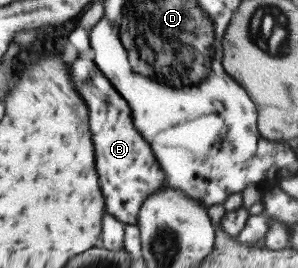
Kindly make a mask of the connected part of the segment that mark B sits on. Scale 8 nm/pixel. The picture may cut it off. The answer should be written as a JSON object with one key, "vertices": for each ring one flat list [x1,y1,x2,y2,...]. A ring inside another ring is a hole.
{"vertices":[[72,54,68,59,68,74,71,86,83,98,87,108,89,136,95,150,95,172,99,188,103,194,104,212,114,216,123,224,137,224,137,213,148,194,163,187,164,174,150,146,143,140,138,130,131,124,129,106,121,98,111,82,99,73,90,59,79,58]]}

